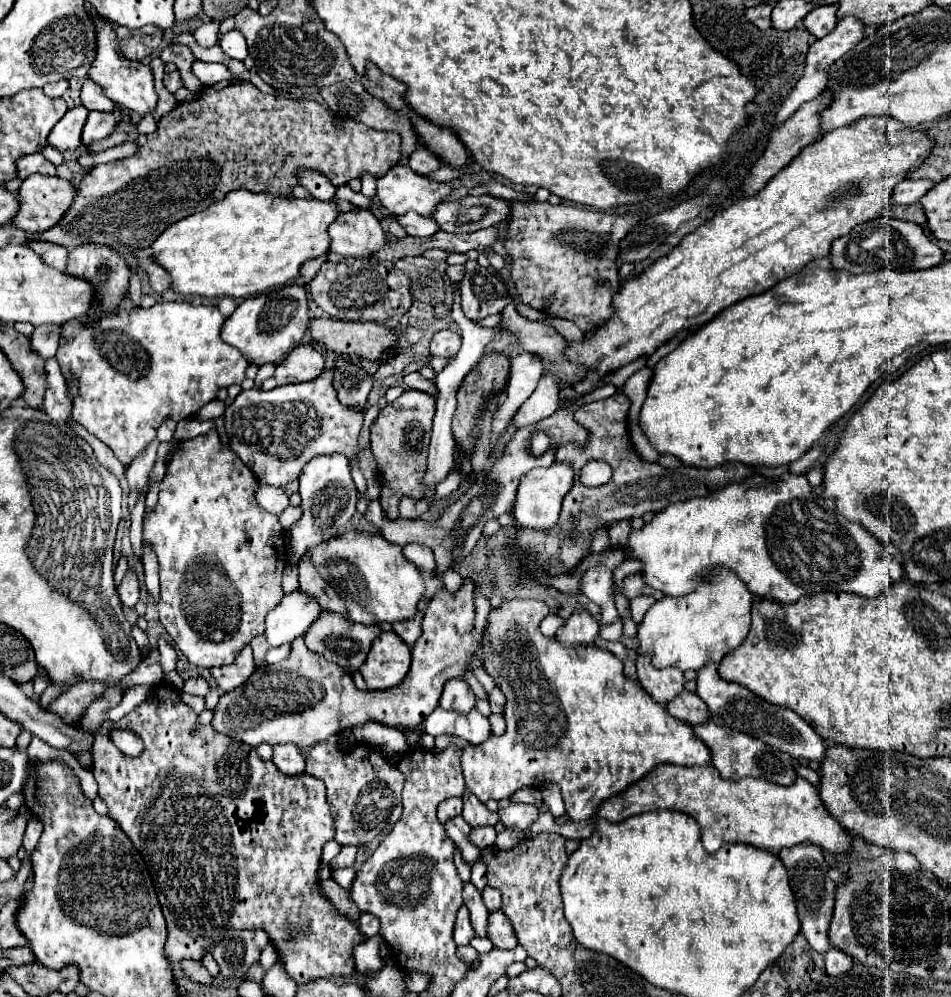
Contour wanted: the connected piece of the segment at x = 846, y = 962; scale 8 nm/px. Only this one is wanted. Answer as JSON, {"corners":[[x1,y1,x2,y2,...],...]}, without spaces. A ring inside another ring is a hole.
{"corners":[[831,948,824,954,825,968,828,974,831,976,837,976,837,974,847,974,851,972,851,966,853,966,853,960,851,956,847,956,845,952,837,950,837,948]]}

